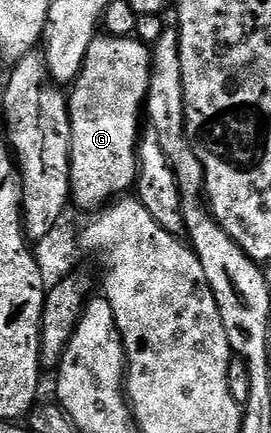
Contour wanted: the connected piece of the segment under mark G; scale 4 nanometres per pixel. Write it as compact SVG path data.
M96 35L92 37L90 43L87 45L87 54L85 55L85 61L79 72L79 76L75 78L73 84L69 89L69 96L67 99L67 110L69 111L69 119L71 120L71 195L70 200L75 201L83 209L91 209L90 211L98 210L100 207L106 206L112 199L118 198L120 195L126 194L128 190L135 184L135 178L139 175L139 154L137 152L137 146L141 140L141 132L139 133L139 117L141 121L141 114L145 109L145 102L147 100L147 88L149 87L149 79L151 78L151 49L144 45L142 41L136 39L134 36L130 37L113 37L110 35Z

